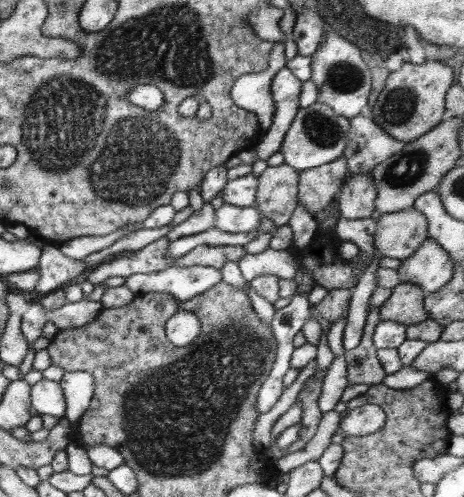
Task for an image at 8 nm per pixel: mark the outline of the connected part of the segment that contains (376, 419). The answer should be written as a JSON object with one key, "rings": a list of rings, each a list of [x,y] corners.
{"rings":[[[363,404],[347,410],[341,415],[339,428],[333,435],[331,443],[339,444],[347,436],[367,436],[383,428],[386,413],[377,404]]]}

